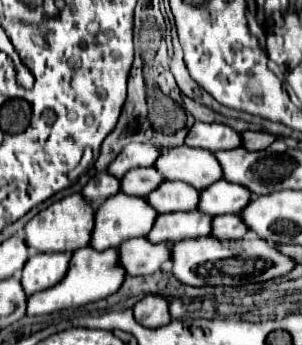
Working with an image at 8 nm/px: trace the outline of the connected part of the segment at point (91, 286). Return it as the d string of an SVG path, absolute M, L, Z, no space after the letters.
M85 246L81 250L73 252L69 270L65 274L65 278L49 288L49 290L41 290L33 296L29 296L27 300L27 314L29 316L39 316L39 314L51 314L57 310L65 310L65 308L73 308L73 306L83 306L89 302L97 302L101 298L107 298L111 294L115 294L121 284L125 282L125 268L119 262L119 250L117 248L109 248L103 252L97 252L91 246Z

